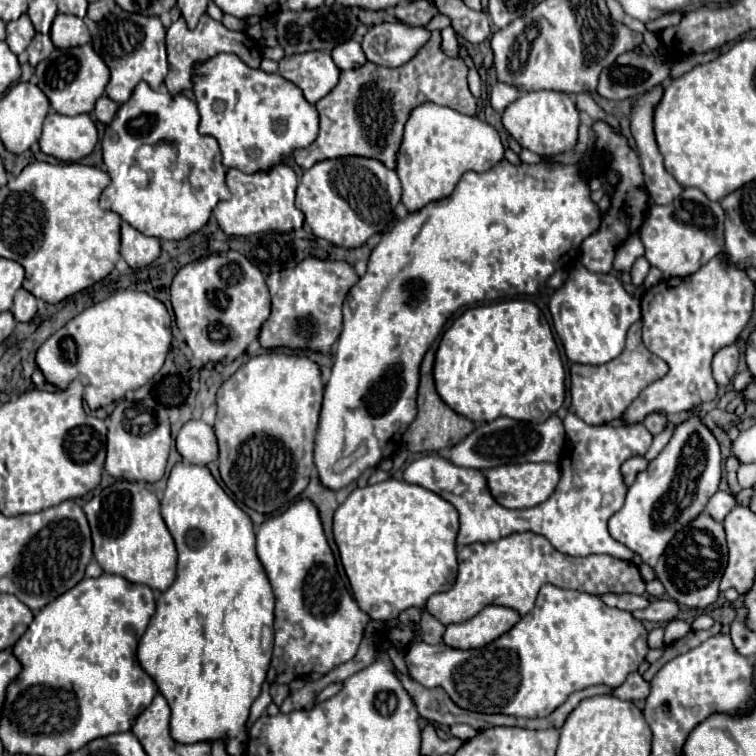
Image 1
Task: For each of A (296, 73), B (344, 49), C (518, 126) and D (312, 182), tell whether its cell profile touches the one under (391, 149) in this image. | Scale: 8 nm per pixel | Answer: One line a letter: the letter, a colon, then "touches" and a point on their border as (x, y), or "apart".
A: touches (329, 91)
B: touches (354, 67)
C: apart
D: touches (353, 155)

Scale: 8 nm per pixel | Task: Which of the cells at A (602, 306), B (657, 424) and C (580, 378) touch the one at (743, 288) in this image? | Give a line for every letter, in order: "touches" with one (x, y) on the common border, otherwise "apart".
A: touches (641, 309)
B: touches (654, 412)
C: touches (657, 357)

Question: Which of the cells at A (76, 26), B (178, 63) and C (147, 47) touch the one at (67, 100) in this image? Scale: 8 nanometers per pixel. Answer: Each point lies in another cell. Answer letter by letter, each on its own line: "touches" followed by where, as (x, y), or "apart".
A: touches (71, 47)
B: apart
C: touches (105, 65)

